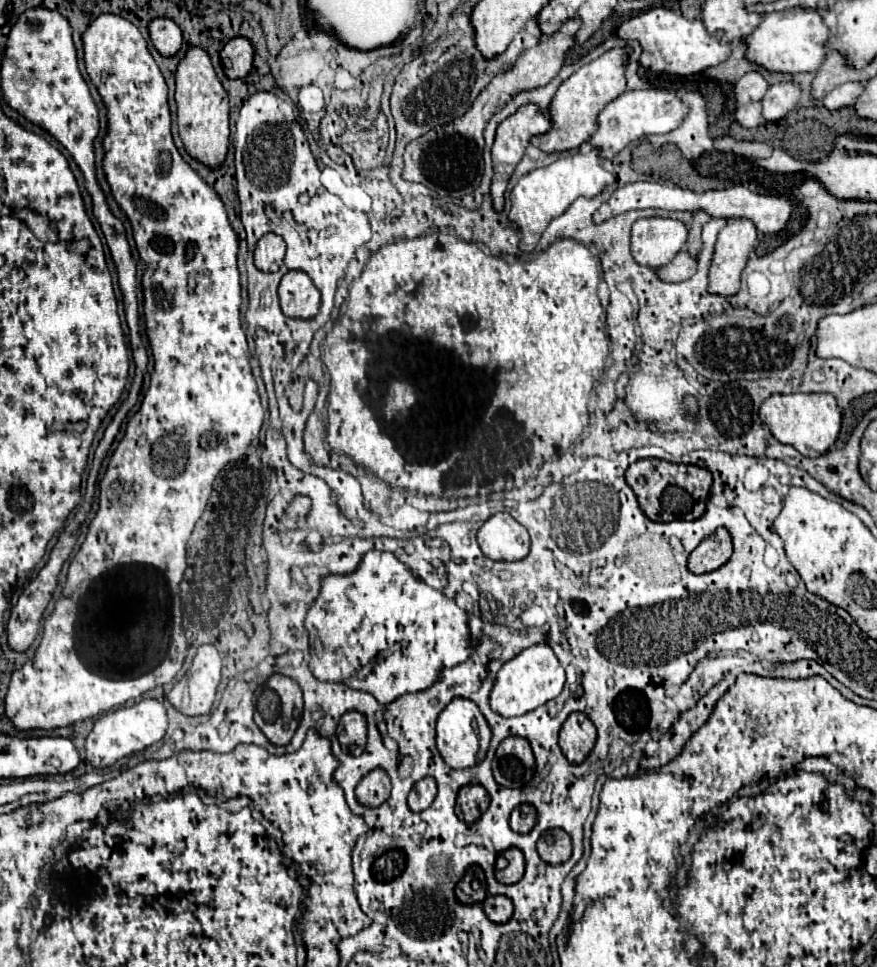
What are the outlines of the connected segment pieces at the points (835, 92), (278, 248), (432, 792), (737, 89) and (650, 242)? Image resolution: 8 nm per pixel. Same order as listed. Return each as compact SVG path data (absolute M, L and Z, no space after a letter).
M845 82L837 88L833 88L825 98L823 98L823 106L827 110L837 110L843 106L853 106L857 96L861 94L861 84L859 82Z
M265 234L255 246L255 266L261 272L277 272L285 258L285 242L277 234Z
M423 778L419 780L411 794L409 794L409 808L413 812L421 812L421 810L427 810L431 804L433 804L433 798L437 796L437 786L435 786L435 780L433 778Z
M747 72L735 86L733 86L733 96L737 104L747 104L761 100L763 94L767 92L769 84L763 80L759 72Z
M641 218L631 230L631 254L637 264L661 268L685 246L687 226L671 218Z

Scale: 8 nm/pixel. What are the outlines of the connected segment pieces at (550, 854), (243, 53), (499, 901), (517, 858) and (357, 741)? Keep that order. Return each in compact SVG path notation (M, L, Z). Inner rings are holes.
M549 830L541 836L539 844L537 844L537 850L539 850L539 856L543 862L547 864L561 864L561 862L567 862L571 858L571 838L565 830Z
M233 38L221 50L221 60L225 62L227 78L245 78L251 70L253 62L253 46L247 38Z
M489 896L483 902L487 918L495 924L505 924L513 916L513 902L507 896Z
M509 848L503 852L503 858L507 858L507 868L497 872L497 880L503 884L515 884L523 878L525 872L525 860L523 860L523 852L517 848Z
M345 712L337 724L341 748L351 756L361 756L367 744L367 724L361 712Z

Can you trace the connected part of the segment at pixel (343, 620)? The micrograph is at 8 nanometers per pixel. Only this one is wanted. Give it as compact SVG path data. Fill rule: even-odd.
M379 550L367 552L355 572L327 574L321 580L321 592L307 612L305 628L311 644L309 670L315 678L323 682L343 682L353 690L369 692L381 704L395 702L403 694L427 690L441 678L441 670L465 662L477 648L477 640L469 632L467 612L441 594L441 590L417 578L395 554Z

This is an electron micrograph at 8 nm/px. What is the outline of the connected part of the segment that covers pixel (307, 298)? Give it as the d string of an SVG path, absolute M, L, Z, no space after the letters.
M291 270L281 278L279 300L285 316L307 320L319 312L321 292L305 272Z

